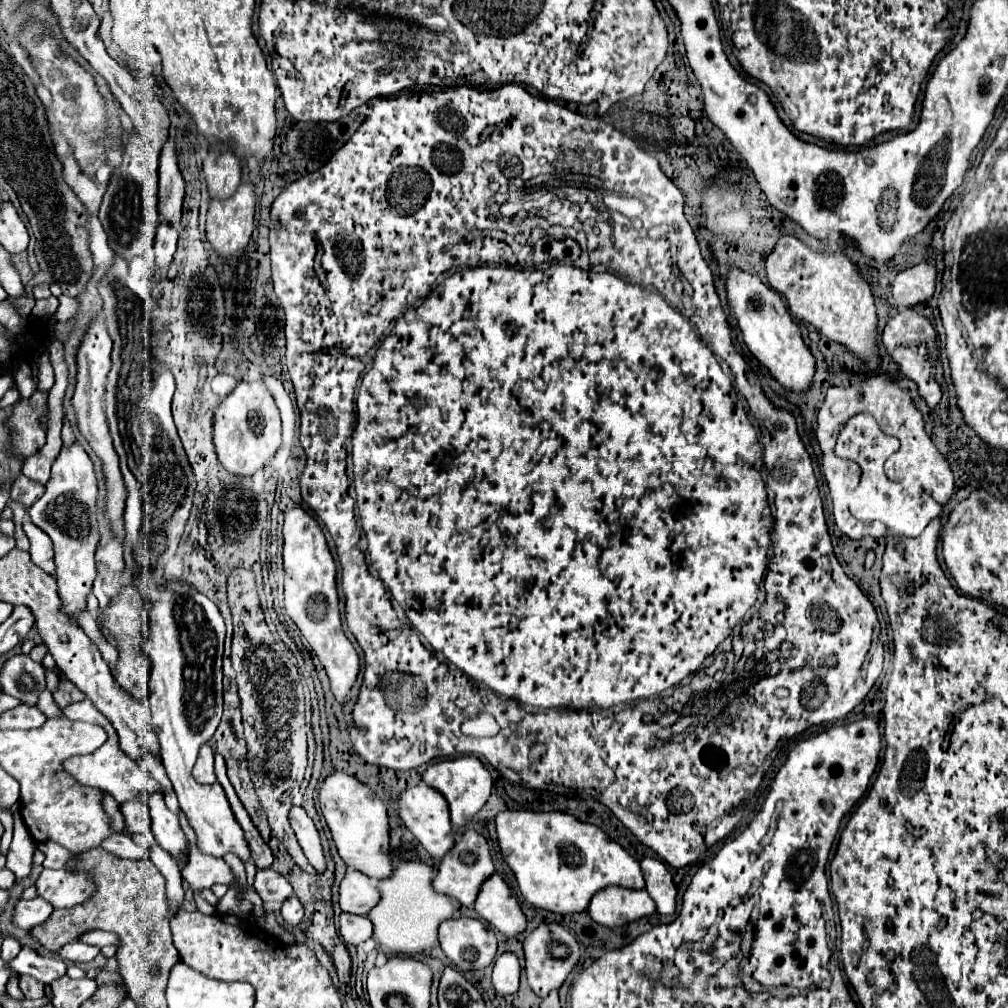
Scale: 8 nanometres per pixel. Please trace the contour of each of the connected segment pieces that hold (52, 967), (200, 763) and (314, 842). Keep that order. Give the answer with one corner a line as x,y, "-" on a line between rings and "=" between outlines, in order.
24,946
20,950
20,954
10,962
10,966
18,974
28,974
46,986
50,986
54,980
66,976
66,968
68,968
64,962
58,962
56,958
40,956
28,946
=
210,746
200,748
200,754
198,754
196,766
192,770
192,776
200,784
214,784
216,782
216,776
214,776
214,752
212,752
=
298,804
292,806
292,810
290,810
290,826
292,826
306,858
310,860
310,864
316,868
316,872
324,872
326,864
324,864
324,854
322,854
318,830
316,830
314,822
308,818
308,814
304,812
304,808

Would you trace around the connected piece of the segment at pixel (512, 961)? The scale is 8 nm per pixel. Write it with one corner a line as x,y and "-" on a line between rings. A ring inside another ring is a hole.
504,952
496,958
494,970
492,970
492,984
494,990
502,996
514,994
518,990
520,980
520,962
512,952

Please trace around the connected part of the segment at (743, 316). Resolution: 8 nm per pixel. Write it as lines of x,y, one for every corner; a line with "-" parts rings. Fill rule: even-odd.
730,266
726,274
728,306
742,332
746,348
772,372
772,376
786,388
802,392
810,386
814,374
814,358
802,340
798,322
790,316
780,294
766,286
758,276
752,276
738,266

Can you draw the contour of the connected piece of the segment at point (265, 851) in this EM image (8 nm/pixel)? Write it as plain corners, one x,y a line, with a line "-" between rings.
216,764
216,774
218,774
218,782
222,784
222,788
224,788
226,796
228,796
228,802
230,802
230,806
232,806
232,812
234,812
238,824
240,824
242,830
244,830
244,838
246,838
246,842
248,842
248,846
250,846
252,860
254,860
256,868
270,868
270,866
272,866
272,852
270,852
268,844
262,842
262,836
260,836
258,830
254,828
254,824
252,824
248,812
244,810
244,806
242,806
242,802
238,800
234,788
230,786
230,782
228,782
228,778
226,778
226,772
224,772
224,764

